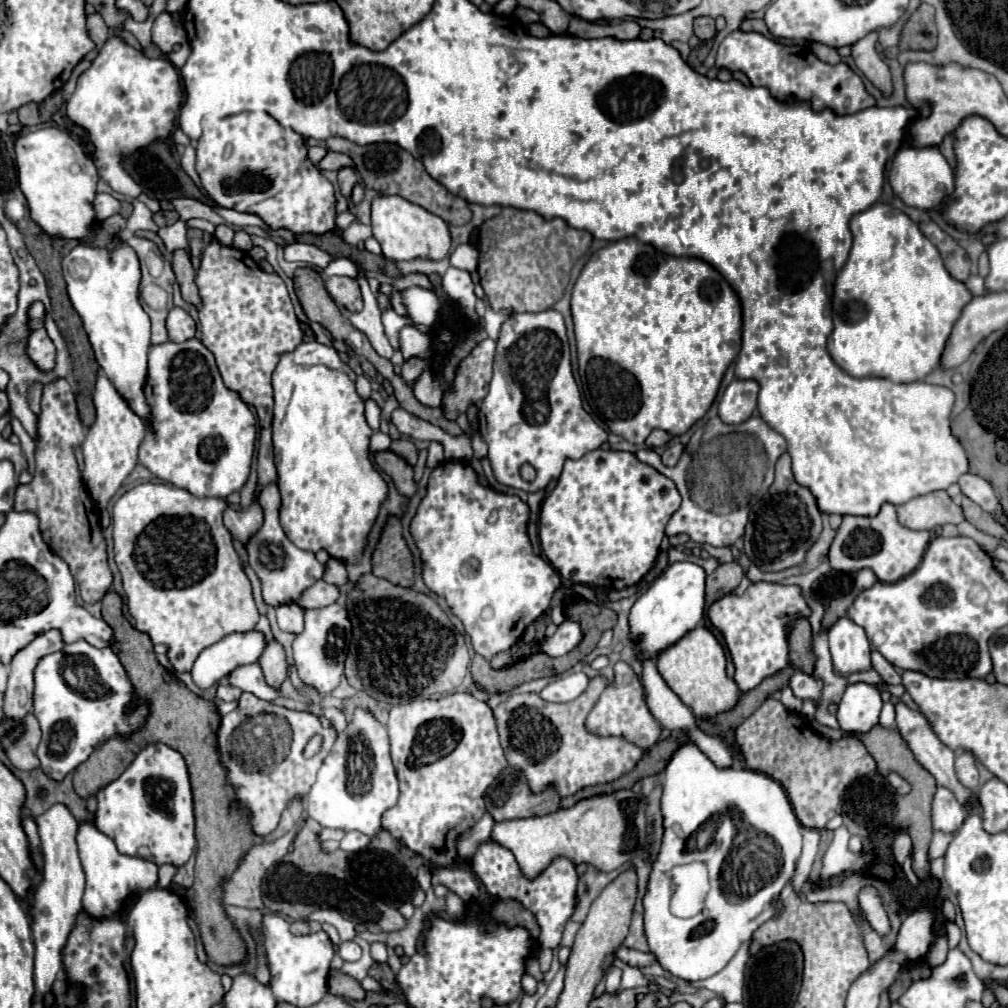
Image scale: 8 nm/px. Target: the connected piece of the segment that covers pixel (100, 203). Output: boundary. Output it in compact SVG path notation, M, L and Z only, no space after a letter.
M97 194L97 198L93 200L93 208L95 208L95 226L99 226L103 220L119 212L119 200L115 200L109 194Z

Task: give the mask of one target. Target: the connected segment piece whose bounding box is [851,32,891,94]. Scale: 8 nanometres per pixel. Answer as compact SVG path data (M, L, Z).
M871 32L869 36L861 38L857 44L851 46L853 60L857 68L885 94L891 94L891 74L887 64L881 60L881 56L875 50L877 44L877 32Z

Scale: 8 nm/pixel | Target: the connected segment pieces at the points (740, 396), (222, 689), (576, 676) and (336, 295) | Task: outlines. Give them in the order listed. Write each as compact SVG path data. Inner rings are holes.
M733 380L719 400L719 418L725 424L741 424L757 408L759 386L753 380Z
M221 684L221 686L217 688L217 698L223 700L223 702L239 700L239 696L241 696L241 690L239 690L239 688L233 688L233 686L229 686L229 684Z
M573 672L557 678L549 686L541 690L541 698L549 702L569 702L569 698L581 696L581 692L587 688L587 674L585 672Z
M331 276L325 282L327 292L331 294L331 298L335 300L337 306L345 306L351 312L361 310L361 294L359 294L359 286L357 280L349 280L349 278L339 278L339 276Z

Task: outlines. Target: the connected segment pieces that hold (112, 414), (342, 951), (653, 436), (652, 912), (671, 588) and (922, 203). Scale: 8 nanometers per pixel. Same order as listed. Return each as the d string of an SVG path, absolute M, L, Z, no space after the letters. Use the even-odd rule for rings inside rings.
M99 376L93 392L93 404L97 410L97 418L93 426L87 432L87 438L83 442L83 482L89 488L93 500L99 508L105 508L107 502L113 498L113 494L119 490L123 480L129 476L129 472L137 464L137 448L145 436L143 420L131 410L129 402L117 392L113 382L107 376Z
M341 942L339 946L339 956L347 962L355 962L361 958L361 948L355 942Z
M653 430L649 434L649 438L645 440L645 446L647 448L661 448L661 446L667 446L671 442L671 434L667 434L665 430Z
M693 742L677 748L677 752L673 754L673 758L665 768L661 810L663 810L665 834L663 834L661 850L657 854L657 864L653 864L651 868L649 890L643 898L645 936L651 954L671 976L685 982L697 982L725 968L725 964L733 958L739 946L751 940L753 932L775 916L779 894L793 878L797 860L801 856L801 846L803 846L801 824L779 782L775 782L773 778L761 772L753 772L745 766L733 766L721 770ZM735 842L741 844L739 850L733 848ZM731 850L735 850L733 868L725 870L723 864L729 858ZM693 860L701 860L707 864L711 890L707 894L705 908L697 916L677 918L669 910L671 882L673 882L671 870L677 864L687 864Z
M675 562L671 564L653 584L651 588L637 598L629 614L631 640L639 654L639 660L645 656L655 658L661 648L675 644L685 632L693 630L703 620L705 610L705 570L693 562ZM637 636L641 636L641 644L637 644Z
M905 146L897 150L897 154L893 156L889 170L889 184L905 204L919 210L931 210L939 204L941 198L953 192L953 170L937 146L923 146L923 148Z

